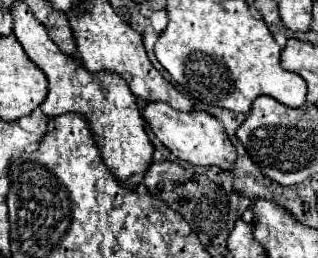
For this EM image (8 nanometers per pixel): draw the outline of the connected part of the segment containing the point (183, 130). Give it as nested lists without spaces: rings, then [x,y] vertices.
[[[147,101],[143,105],[143,117],[155,137],[177,157],[191,165],[203,165],[203,167],[219,167],[219,169],[231,169],[235,161],[235,147],[225,135],[225,129],[219,119],[209,115],[207,111],[177,111],[171,109],[171,105],[161,101]]]

